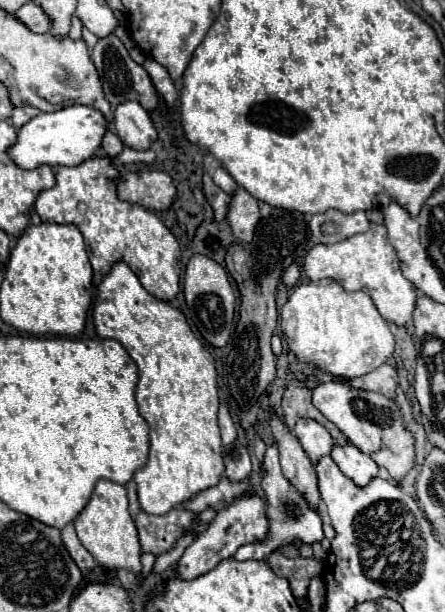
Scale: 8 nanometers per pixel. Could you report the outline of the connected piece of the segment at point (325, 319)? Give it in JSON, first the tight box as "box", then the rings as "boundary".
{"box":[281,280,395,380],"boundary":[[[309,280],[297,284],[281,310],[281,328],[289,344],[289,350],[295,352],[299,360],[311,362],[337,378],[351,380],[365,376],[371,370],[383,366],[393,356],[395,346],[393,334],[389,330],[389,324],[381,318],[379,310],[375,308],[371,296],[365,292],[345,292],[343,286],[335,280],[319,280],[319,282]]]}

